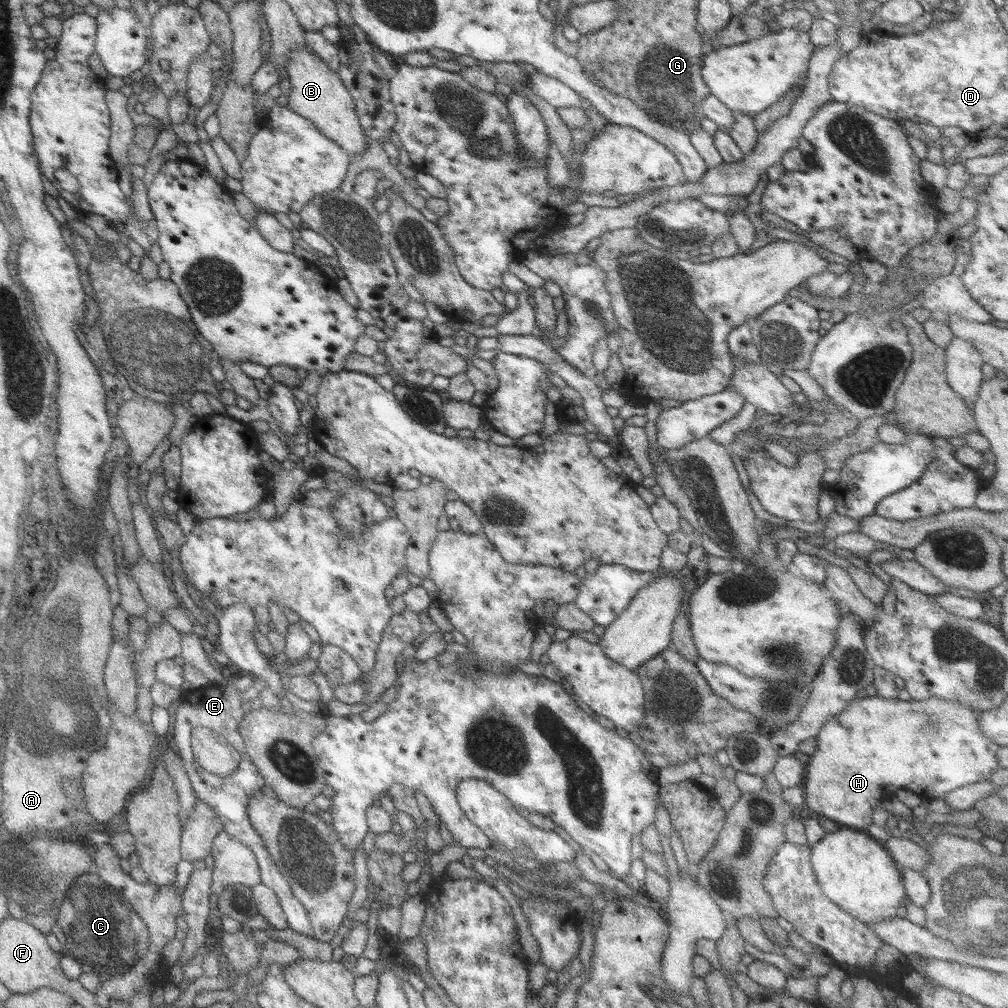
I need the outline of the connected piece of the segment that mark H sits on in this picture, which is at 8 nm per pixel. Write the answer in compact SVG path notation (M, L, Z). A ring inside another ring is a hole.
M858 695L847 706L829 717L818 728L815 751L804 765L804 803L812 816L823 816L837 826L851 830L865 831L871 822L871 811L881 802L883 794L893 794L893 790L907 790L921 800L942 798L961 786L988 780L996 770L997 745L987 741L977 726L978 721L968 706L929 697L925 700L902 701L881 698L877 695Z

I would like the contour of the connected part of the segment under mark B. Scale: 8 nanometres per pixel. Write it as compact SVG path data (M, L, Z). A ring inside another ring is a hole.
M306 46L296 48L286 60L285 72L290 84L286 107L306 118L325 138L337 143L349 159L366 149L367 136L359 124L354 102L341 80Z

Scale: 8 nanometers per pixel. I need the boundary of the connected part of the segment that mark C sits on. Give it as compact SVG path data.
M93 871L79 875L65 891L62 902L56 919L56 925L61 928L66 938L62 953L79 962L83 969L95 974L103 974L103 978L114 977L125 973L146 953L149 940L146 926L121 899L117 890L105 884Z

